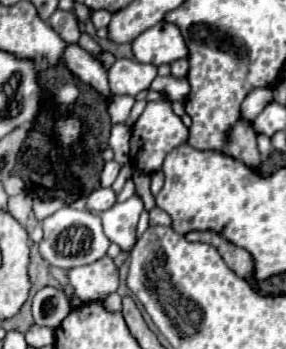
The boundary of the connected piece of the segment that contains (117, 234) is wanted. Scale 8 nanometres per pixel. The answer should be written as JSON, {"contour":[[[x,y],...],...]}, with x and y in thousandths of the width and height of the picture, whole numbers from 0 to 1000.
{"contour":[[[462,562],[455,573],[427,585],[399,585],[371,607],[350,607],[364,665],[385,682],[385,693],[413,699],[427,716],[462,716],[476,688],[476,642],[497,602],[503,602],[497,567]]]}

